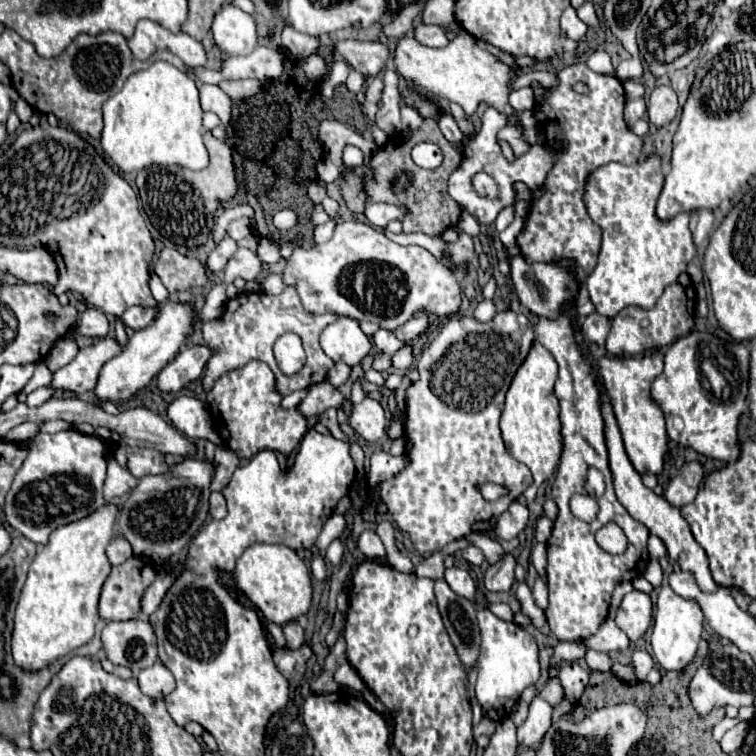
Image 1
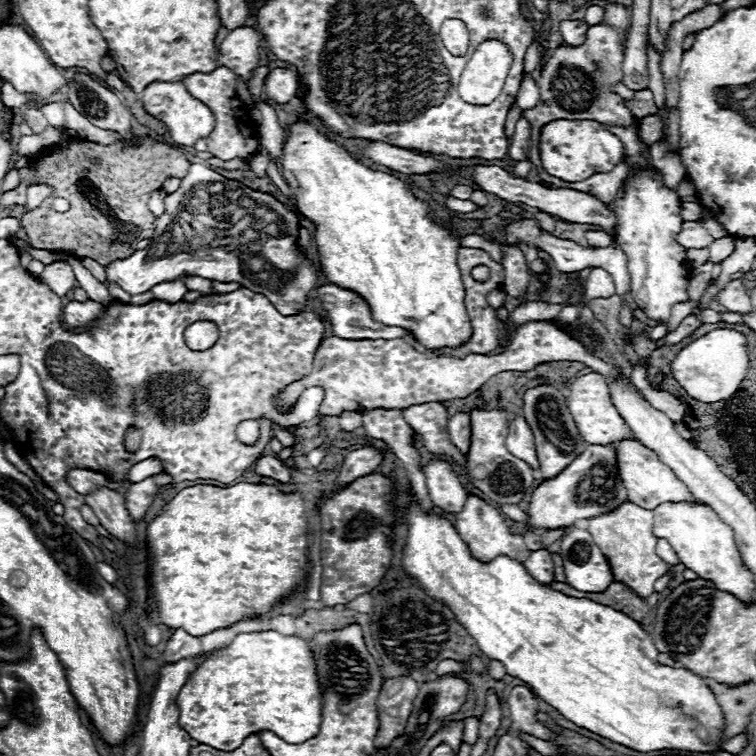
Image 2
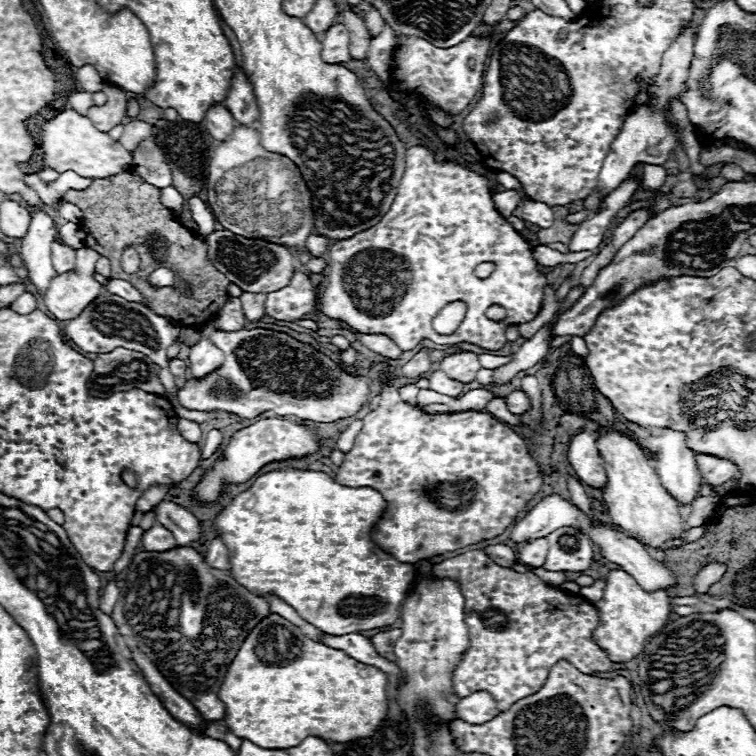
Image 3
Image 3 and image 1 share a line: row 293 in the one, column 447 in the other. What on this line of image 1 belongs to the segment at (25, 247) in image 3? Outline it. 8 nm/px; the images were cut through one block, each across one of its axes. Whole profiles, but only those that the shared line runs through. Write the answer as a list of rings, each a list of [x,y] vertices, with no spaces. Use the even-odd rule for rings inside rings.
[[[422,22],[416,24],[414,36],[420,44],[426,44],[430,48],[444,48],[450,42],[448,34],[440,26],[432,26],[432,24],[428,26],[428,24],[422,24]]]

